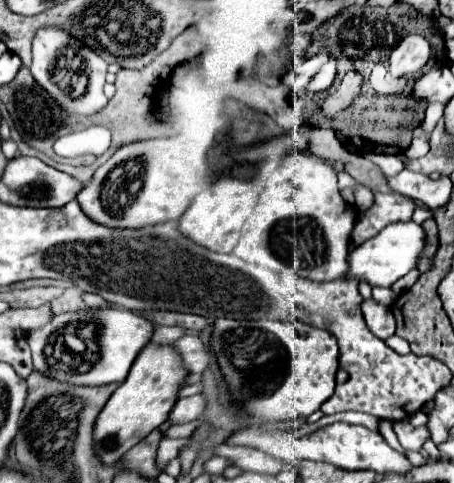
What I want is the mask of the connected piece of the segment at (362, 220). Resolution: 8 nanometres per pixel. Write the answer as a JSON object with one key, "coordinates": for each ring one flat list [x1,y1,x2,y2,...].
{"coordinates":[[376,193,374,205,362,213,358,213,356,225,352,229,350,245,360,245,366,239,380,233,388,223,408,221,414,213,414,203,400,193]]}

